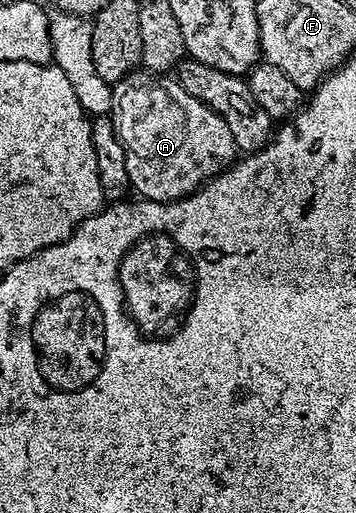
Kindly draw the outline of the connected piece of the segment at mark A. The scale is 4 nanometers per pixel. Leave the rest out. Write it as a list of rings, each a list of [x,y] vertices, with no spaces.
[[[154,80],[158,82],[134,82],[123,85],[116,94],[116,109],[113,111],[112,117],[114,125],[118,127],[118,135],[124,144],[124,156],[126,157],[126,171],[130,177],[131,187],[136,191],[139,190],[141,197],[148,202],[174,202],[177,198],[187,198],[194,193],[203,182],[214,177],[215,174],[222,173],[235,161],[236,147],[232,140],[232,132],[228,132],[228,124],[224,124],[224,120],[216,112],[212,112],[212,108],[208,108],[208,104],[204,104],[200,100],[196,100],[196,96],[192,96],[188,92],[184,92],[184,88],[177,84],[165,86],[162,80]]]

